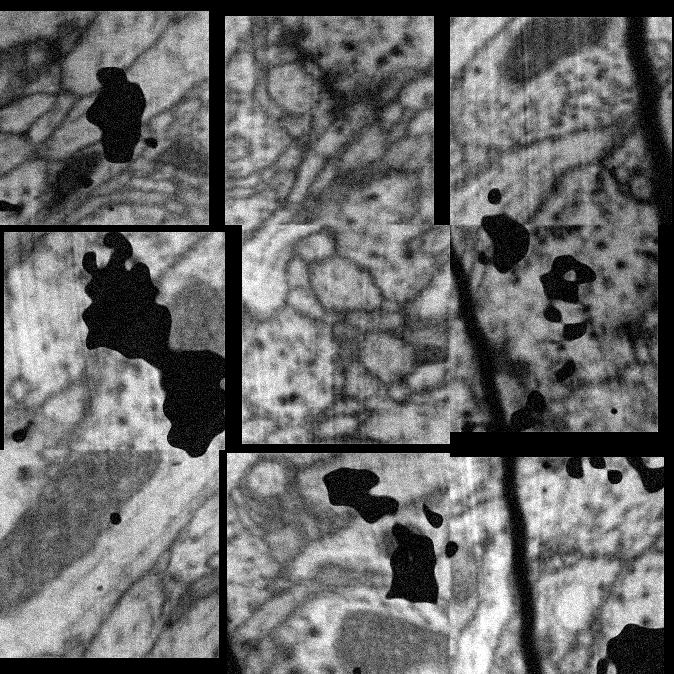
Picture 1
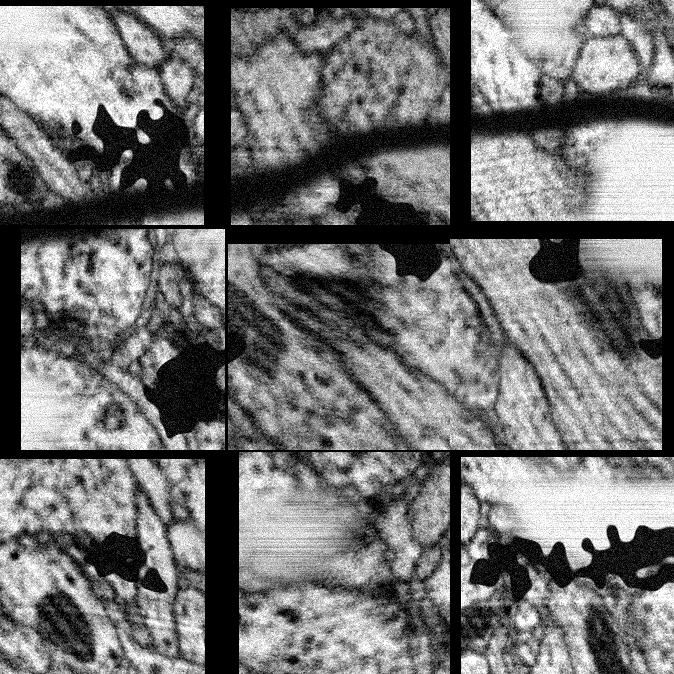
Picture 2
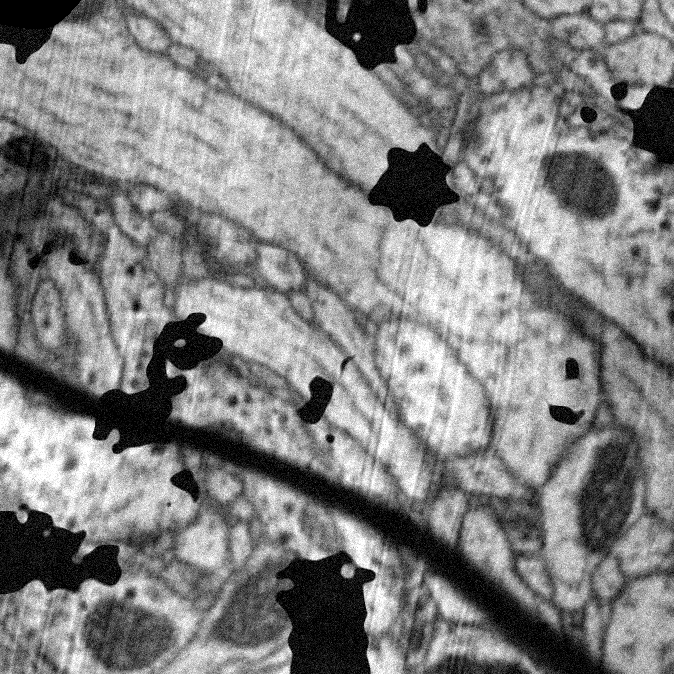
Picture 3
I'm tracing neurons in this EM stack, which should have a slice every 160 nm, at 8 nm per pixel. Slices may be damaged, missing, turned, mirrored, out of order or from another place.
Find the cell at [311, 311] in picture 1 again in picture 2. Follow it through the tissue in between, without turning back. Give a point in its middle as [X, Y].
[633, 29]

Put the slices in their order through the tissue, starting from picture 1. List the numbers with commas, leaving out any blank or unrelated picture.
1, 2, 3

